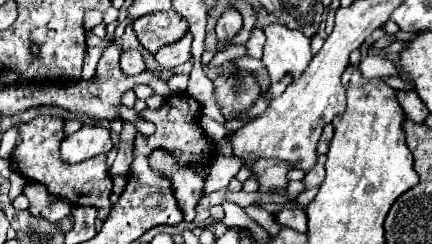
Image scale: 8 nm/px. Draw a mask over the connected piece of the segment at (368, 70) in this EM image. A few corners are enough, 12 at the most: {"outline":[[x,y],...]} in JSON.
{"outline":[[360,49],[359,70],[365,78],[395,76],[397,68],[387,58]]}

